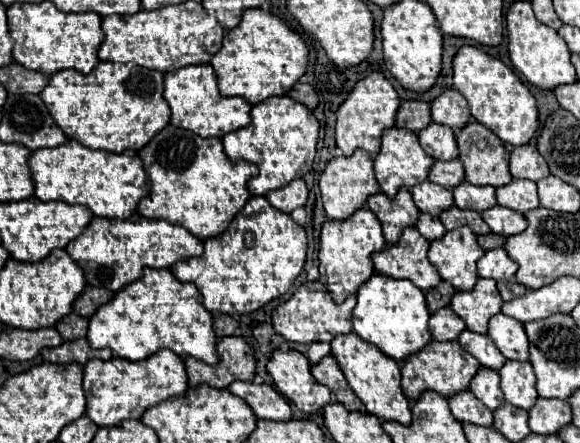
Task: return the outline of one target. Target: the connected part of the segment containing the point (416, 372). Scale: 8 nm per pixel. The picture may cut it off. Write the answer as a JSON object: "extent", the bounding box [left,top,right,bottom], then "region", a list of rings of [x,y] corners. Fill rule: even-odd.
{"extent":[401,340,481,402],"region":[[[433,340],[423,352],[417,352],[403,362],[401,386],[403,386],[405,396],[413,402],[419,400],[423,390],[433,390],[445,398],[451,398],[451,394],[459,394],[463,390],[469,390],[469,384],[471,384],[471,380],[479,368],[481,368],[479,360],[473,358],[471,354],[463,352],[459,342],[437,342],[437,340]]]}

